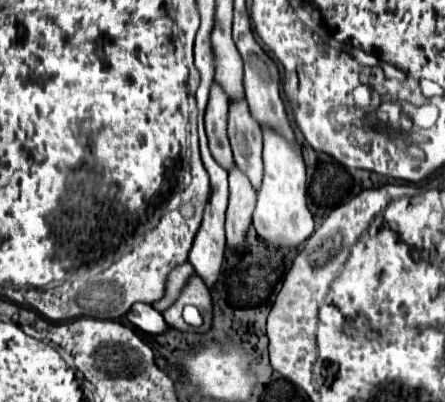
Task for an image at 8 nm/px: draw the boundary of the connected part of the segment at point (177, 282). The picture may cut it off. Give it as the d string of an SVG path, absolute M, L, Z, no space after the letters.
M189 262L175 266L175 268L169 272L169 276L167 276L167 284L165 284L165 296L163 296L161 300L153 302L151 306L153 306L155 310L159 310L159 312L167 310L167 308L169 308L169 306L171 306L171 304L177 300L177 296L179 296L179 292L181 292L181 288L185 286L187 278L189 278L193 272L195 272L195 270L193 270L193 266L191 266Z

